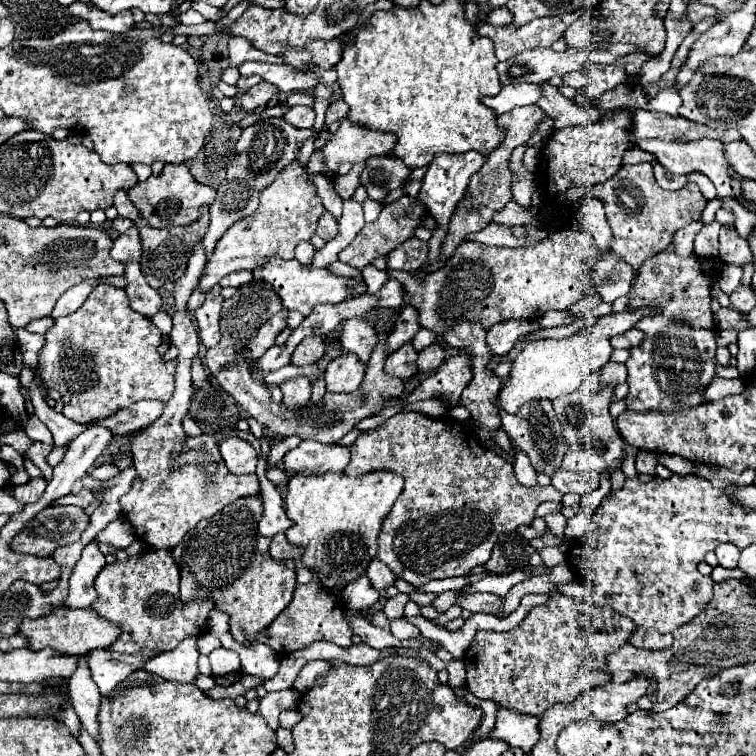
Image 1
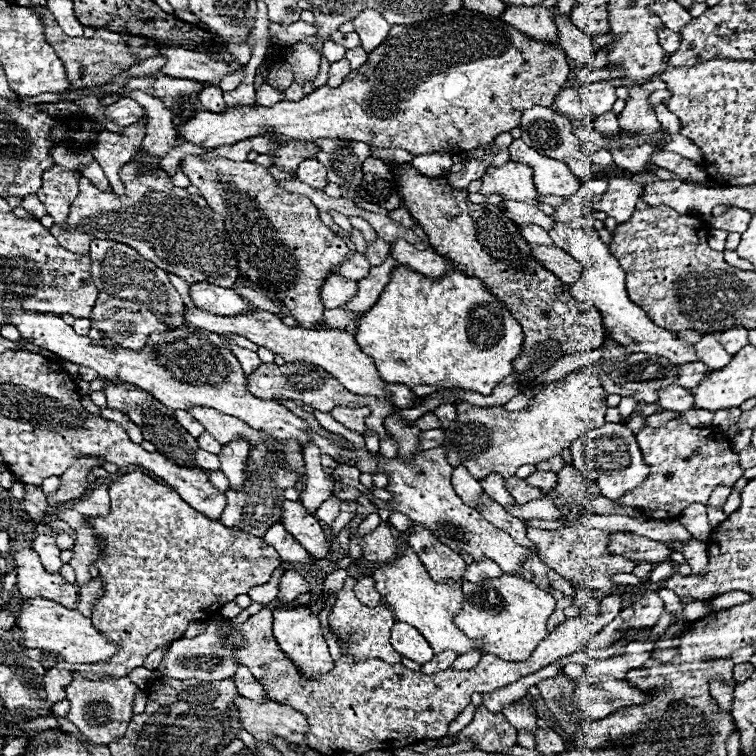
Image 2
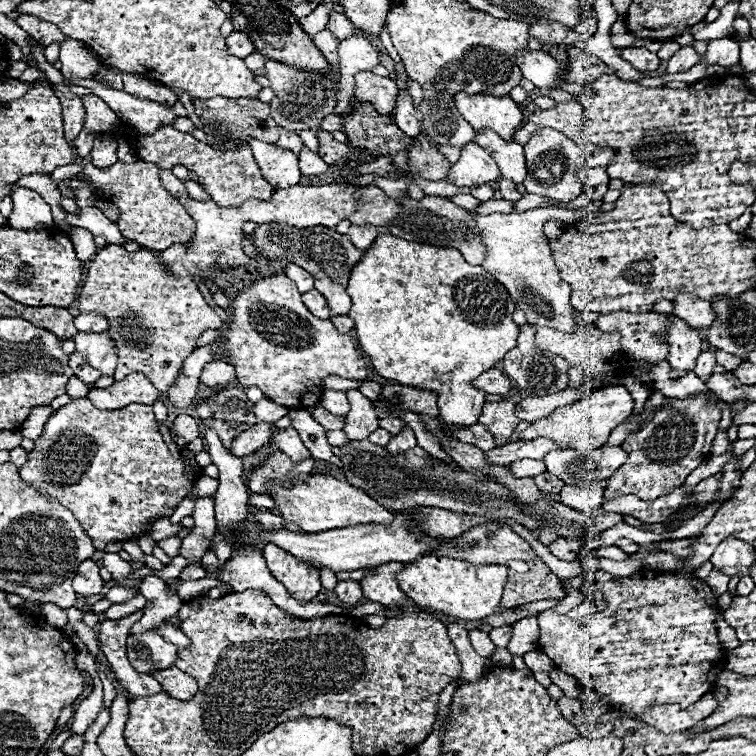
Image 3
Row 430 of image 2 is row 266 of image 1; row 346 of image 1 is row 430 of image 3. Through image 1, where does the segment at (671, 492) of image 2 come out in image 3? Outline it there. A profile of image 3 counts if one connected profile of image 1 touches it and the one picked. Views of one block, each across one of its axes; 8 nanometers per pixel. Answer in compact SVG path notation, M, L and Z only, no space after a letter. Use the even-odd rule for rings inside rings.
M712 394L668 400L664 406L660 406L660 410L654 410L652 416L644 420L636 434L628 436L628 440L622 444L622 448L628 452L628 460L608 480L604 498L610 500L624 494L634 494L640 500L652 502L660 494L680 486L686 476L710 456L712 440L717 434L720 420L722 406L718 406L718 398Z

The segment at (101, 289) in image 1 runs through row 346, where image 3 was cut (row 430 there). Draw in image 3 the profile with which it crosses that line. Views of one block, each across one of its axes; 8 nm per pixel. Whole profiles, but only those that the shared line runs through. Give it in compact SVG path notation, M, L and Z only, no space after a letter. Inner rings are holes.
M88 398L72 400L48 418L34 450L28 452L26 464L20 468L24 482L74 512L96 550L104 550L112 540L124 542L146 534L152 522L170 518L188 492L184 458L170 454L156 428L152 406L104 412L100 428L106 436L96 436L96 408Z

